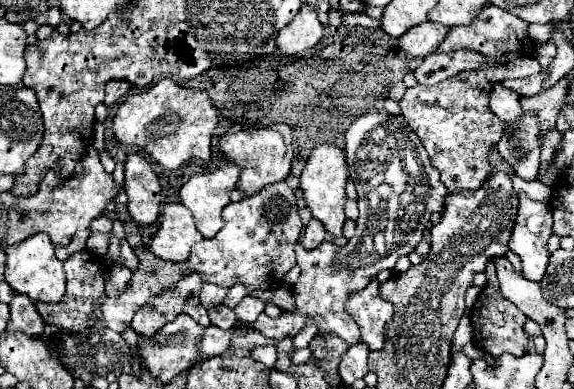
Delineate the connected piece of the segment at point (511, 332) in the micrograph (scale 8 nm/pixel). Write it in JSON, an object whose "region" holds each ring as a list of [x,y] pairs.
{"region":[[[490,261],[486,265],[484,275],[488,277],[486,285],[482,287],[472,311],[470,311],[470,319],[472,319],[472,327],[474,327],[474,335],[472,335],[472,343],[486,351],[488,355],[492,355],[494,359],[498,359],[502,353],[512,353],[512,355],[524,355],[526,347],[528,347],[528,335],[524,331],[524,323],[528,321],[528,317],[516,309],[514,303],[510,303],[498,285],[498,277],[496,277],[496,263]]]}

